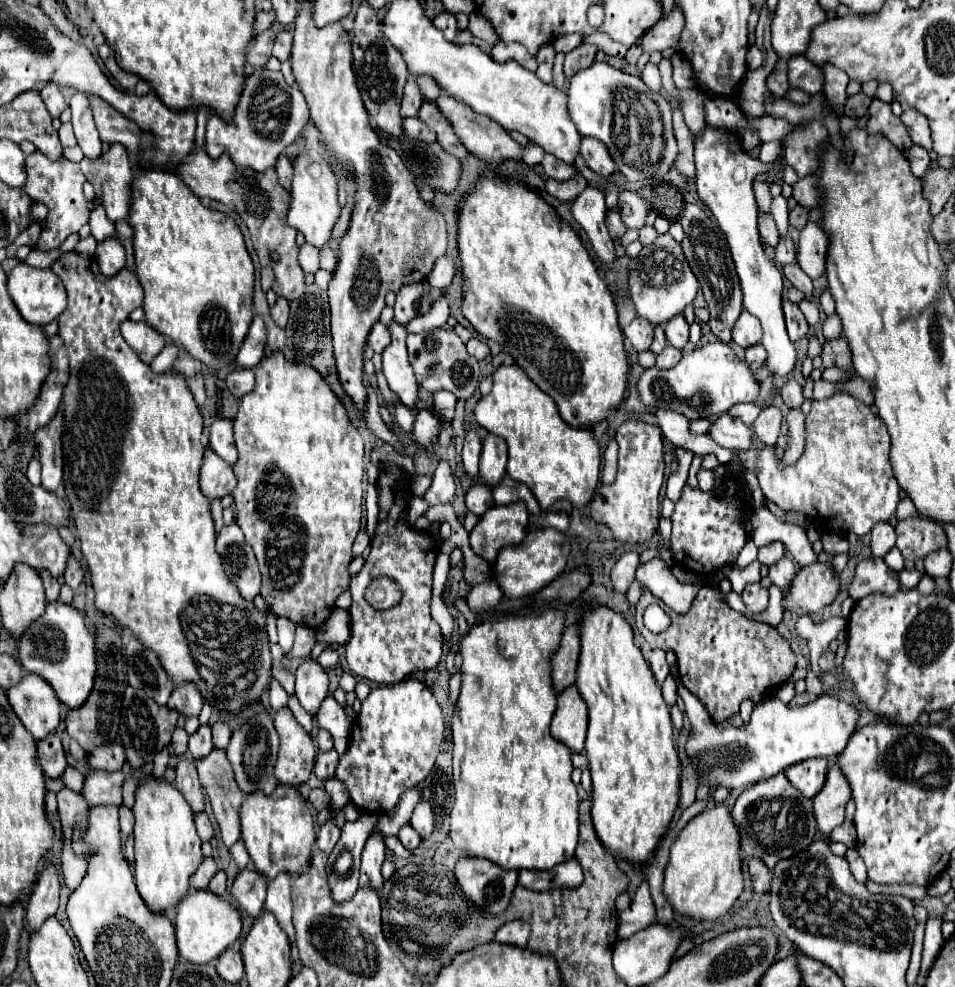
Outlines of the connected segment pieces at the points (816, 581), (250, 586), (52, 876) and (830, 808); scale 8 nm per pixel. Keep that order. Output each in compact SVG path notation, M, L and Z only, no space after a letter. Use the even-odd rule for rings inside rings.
M815 562L805 566L793 580L789 594L783 598L787 610L805 608L807 612L819 612L829 606L839 594L839 574L831 564Z
M235 522L221 528L217 536L217 552L221 554L223 566L241 596L245 596L245 600L253 600L261 588L261 574L253 548L245 542L243 532Z
M51 864L41 872L35 892L31 894L29 904L27 904L29 934L37 932L47 918L55 916L57 904L59 904L59 888L61 886L59 886L59 878L57 878L57 868Z
M833 762L829 766L827 782L823 790L813 798L817 828L823 836L829 836L833 828L841 826L845 820L845 804L851 800L851 786L841 768Z

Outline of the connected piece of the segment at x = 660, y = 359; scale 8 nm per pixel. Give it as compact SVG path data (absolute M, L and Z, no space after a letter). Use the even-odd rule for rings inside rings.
M667 346L659 356L657 356L657 368L671 368L671 366L675 366L679 360L681 360L681 350L677 350L677 348L673 348L673 346Z

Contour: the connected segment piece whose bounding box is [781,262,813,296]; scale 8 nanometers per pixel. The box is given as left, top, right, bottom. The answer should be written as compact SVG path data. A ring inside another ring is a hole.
M793 262L793 264L785 264L785 266L781 268L781 272L785 274L785 278L787 278L795 288L803 290L803 292L805 292L805 296L809 296L809 294L813 292L811 278L809 278L801 268L799 268L799 264L797 264L797 262Z

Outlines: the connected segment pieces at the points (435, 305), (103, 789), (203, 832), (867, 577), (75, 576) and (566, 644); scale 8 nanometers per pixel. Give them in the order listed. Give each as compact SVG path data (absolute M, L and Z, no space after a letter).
M441 294L439 298L435 298L431 302L431 308L427 314L421 314L419 318L415 318L407 324L407 330L421 332L421 330L431 330L431 328L441 328L447 324L447 318L449 318L449 302L447 302L445 294Z
M91 772L85 778L85 788L83 788L83 796L87 798L89 806L121 806L123 798L121 798L121 786L123 786L123 772Z
M201 812L201 816L195 816L195 824L197 824L197 832L199 832L201 840L203 840L203 842L209 842L215 832L213 832L213 826L211 826L207 814Z
M869 556L857 564L855 578L849 586L849 596L857 602L869 592L883 592L883 594L895 594L899 590L899 574L891 570L883 558Z
M69 556L67 558L67 568L65 568L65 584L71 590L77 590L77 586L81 584L81 580L83 580L83 570L81 570L79 562L75 560L75 556Z
M573 624L563 632L561 646L553 656L553 686L557 692L569 688L569 684L575 682L579 652L581 652L579 624Z

